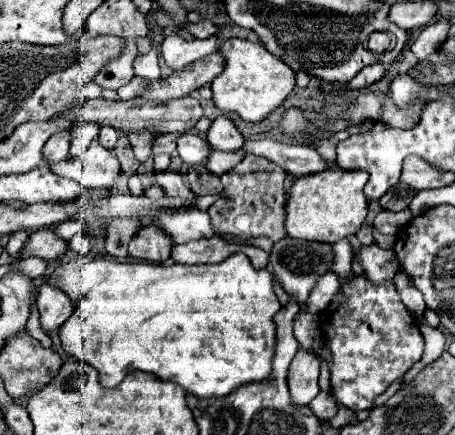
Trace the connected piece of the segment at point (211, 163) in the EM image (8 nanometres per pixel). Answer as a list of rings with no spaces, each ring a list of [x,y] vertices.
[[[244,150],[238,152],[212,152],[212,156],[208,158],[208,170],[214,172],[216,176],[230,172],[238,162],[242,162],[246,156]]]

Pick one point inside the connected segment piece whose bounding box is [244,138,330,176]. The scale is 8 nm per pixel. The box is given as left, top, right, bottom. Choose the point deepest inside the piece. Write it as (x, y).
(298, 160)

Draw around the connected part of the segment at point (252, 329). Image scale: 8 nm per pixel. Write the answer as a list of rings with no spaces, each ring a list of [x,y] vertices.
[[[242,252],[238,256],[226,258],[222,264],[172,264],[172,266],[162,266],[154,262],[114,262],[114,260],[88,260],[88,262],[70,262],[68,266],[60,266],[56,270],[56,284],[68,294],[71,300],[76,302],[74,314],[58,328],[58,336],[62,340],[62,348],[69,356],[74,356],[82,364],[88,364],[98,370],[100,384],[104,388],[114,388],[118,386],[128,372],[140,370],[156,376],[158,380],[174,382],[180,384],[186,392],[198,396],[198,398],[222,398],[228,396],[234,388],[256,382],[256,380],[266,380],[270,376],[270,364],[272,364],[272,352],[276,344],[276,326],[274,326],[274,314],[280,310],[280,302],[274,294],[272,288],[272,274],[264,268],[258,272]]]

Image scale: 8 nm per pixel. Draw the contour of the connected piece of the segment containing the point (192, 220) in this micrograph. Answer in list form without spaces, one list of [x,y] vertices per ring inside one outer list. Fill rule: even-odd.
[[[190,208],[190,212],[170,212],[170,216],[158,216],[158,220],[154,222],[162,224],[162,228],[166,228],[170,236],[174,236],[176,244],[212,238],[216,234],[208,212],[202,212],[198,208]]]

